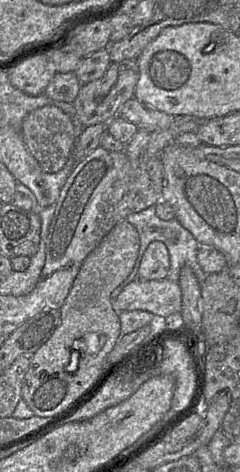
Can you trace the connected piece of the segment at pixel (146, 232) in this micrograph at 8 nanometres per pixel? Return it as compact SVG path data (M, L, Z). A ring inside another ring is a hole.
M152 205L140 212L128 215L125 220L128 223L132 224L137 229L139 233L140 247L139 247L137 259L135 260L131 273L111 293L110 298L112 298L112 300L115 300L117 298L117 296L120 294L120 292L123 290L123 288L126 285L130 284L135 280L143 255L148 245L153 241L163 242L167 247L167 250L169 253L169 259L170 259L170 267L169 267L168 275L166 277L167 279L171 281L179 281L180 270L184 266L190 266L192 268L195 276L197 277L200 283L206 277L207 274L202 270L201 266L197 261L197 253L201 248L201 245L197 242L194 236L180 224L180 222L176 218L170 219L170 220L160 219L156 215L155 206Z

